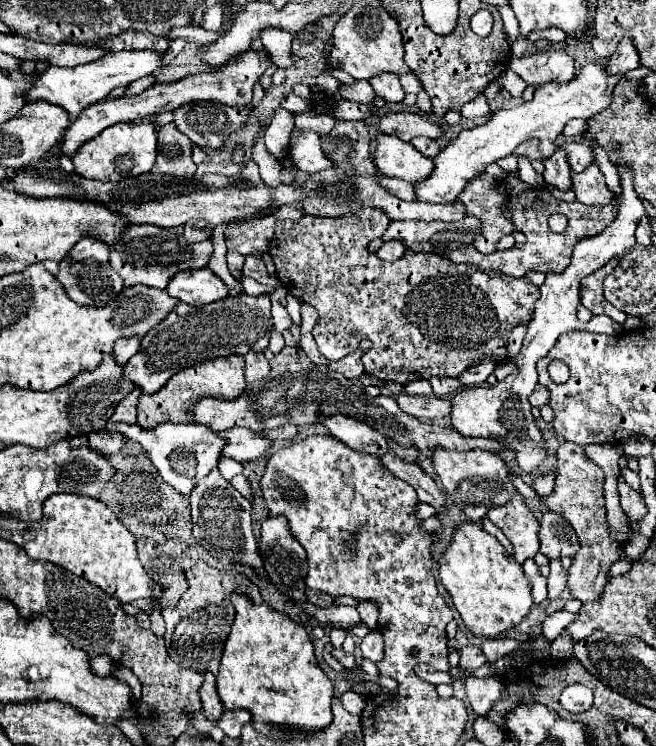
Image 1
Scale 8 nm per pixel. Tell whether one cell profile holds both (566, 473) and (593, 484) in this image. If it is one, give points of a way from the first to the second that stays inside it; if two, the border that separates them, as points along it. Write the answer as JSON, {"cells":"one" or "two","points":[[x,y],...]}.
{"cells":"one","points":[[580,477]]}

